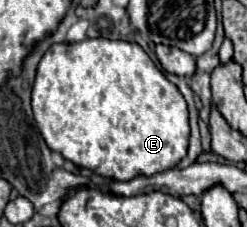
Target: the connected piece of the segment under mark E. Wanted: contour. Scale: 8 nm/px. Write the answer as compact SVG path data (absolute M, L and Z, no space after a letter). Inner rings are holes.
M85 39L79 43L51 45L39 63L31 105L39 133L51 151L107 179L131 181L139 175L151 177L177 167L187 155L191 133L187 103L179 89L155 67L151 57L137 43Z

